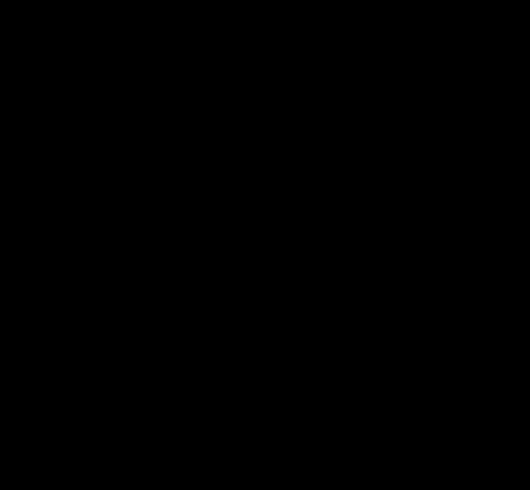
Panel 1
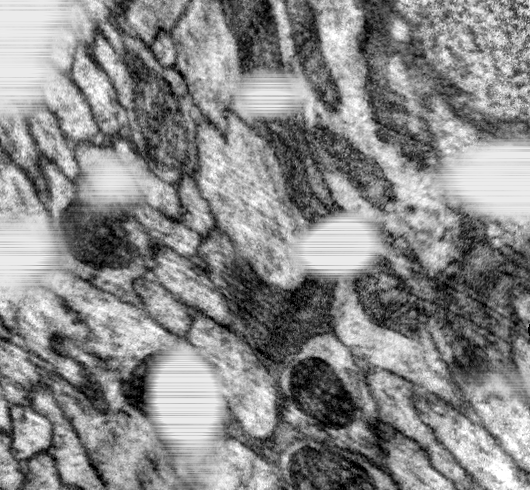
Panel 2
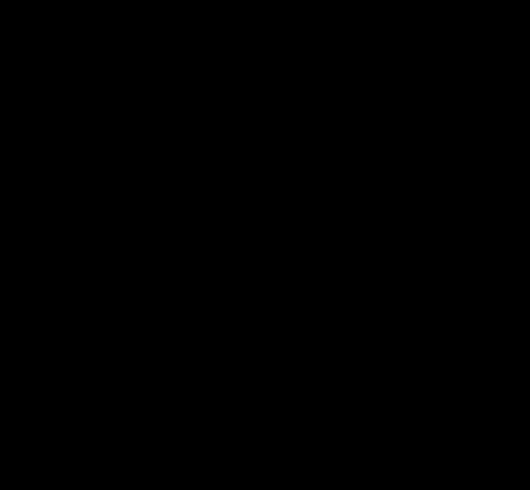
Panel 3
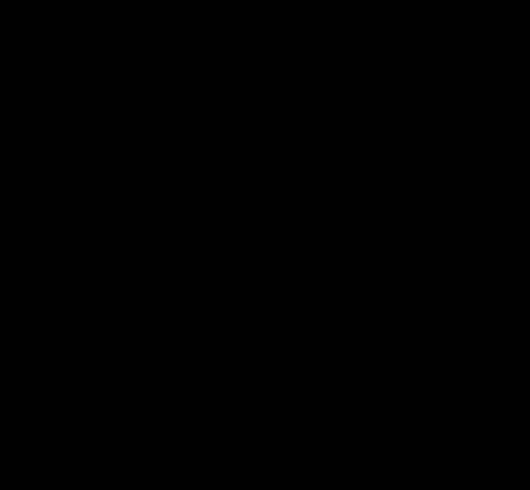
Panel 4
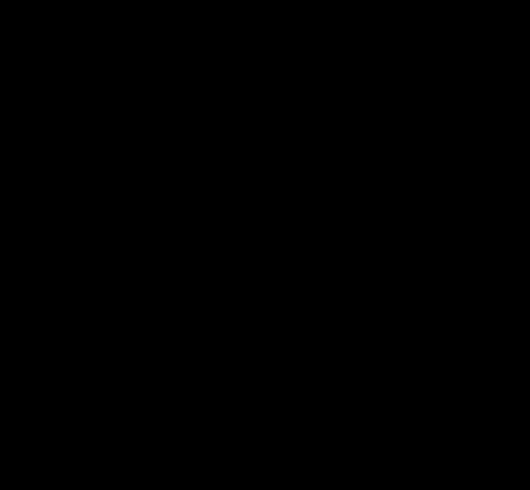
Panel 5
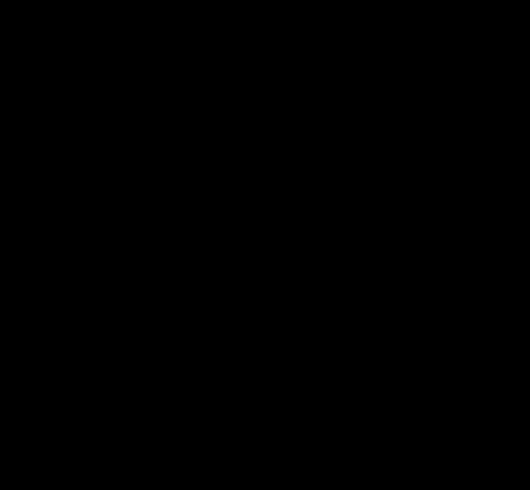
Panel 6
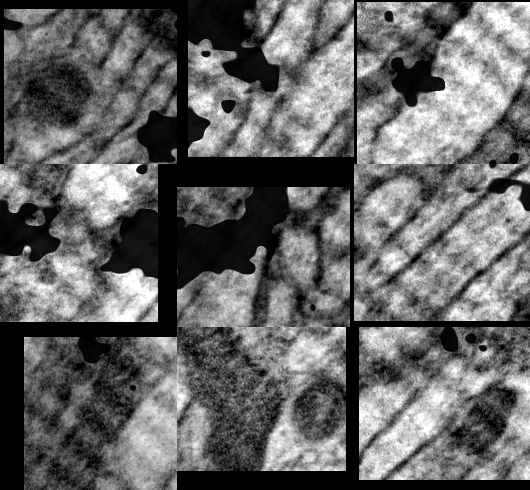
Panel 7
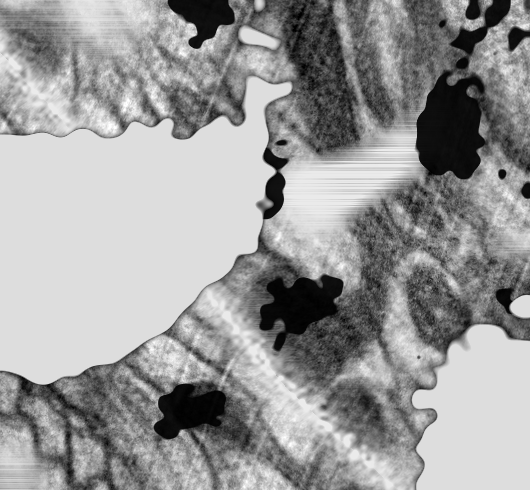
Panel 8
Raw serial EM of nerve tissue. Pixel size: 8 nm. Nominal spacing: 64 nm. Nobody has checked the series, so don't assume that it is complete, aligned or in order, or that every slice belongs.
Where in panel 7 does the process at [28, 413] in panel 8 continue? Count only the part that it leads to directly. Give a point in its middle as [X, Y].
[335, 233]

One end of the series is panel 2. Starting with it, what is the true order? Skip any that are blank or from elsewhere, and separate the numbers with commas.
2, 8, 7

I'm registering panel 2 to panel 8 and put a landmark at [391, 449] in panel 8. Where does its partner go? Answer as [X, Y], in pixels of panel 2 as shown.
[358, 416]

